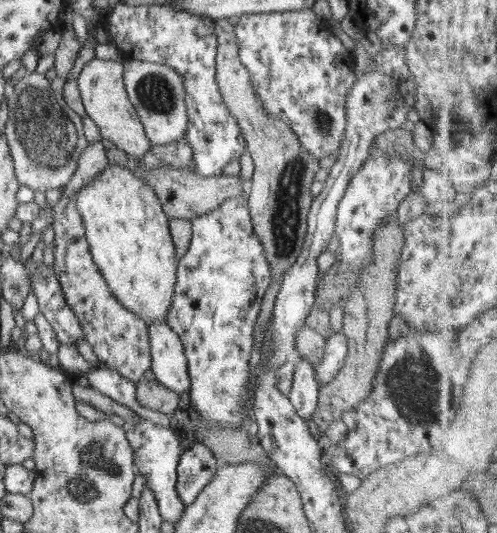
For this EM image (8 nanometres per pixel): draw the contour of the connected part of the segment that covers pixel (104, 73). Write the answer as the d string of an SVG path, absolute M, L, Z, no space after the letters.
M95 57L82 68L77 84L86 114L100 129L101 137L111 140L130 158L142 161L152 144L145 136L142 122L128 98L123 81L123 70L122 63L114 60L98 60Z

